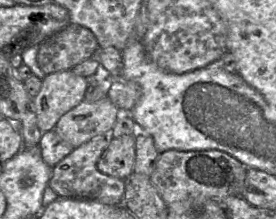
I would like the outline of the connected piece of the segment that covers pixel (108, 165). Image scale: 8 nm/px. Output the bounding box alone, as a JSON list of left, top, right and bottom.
[97,135,135,180]

